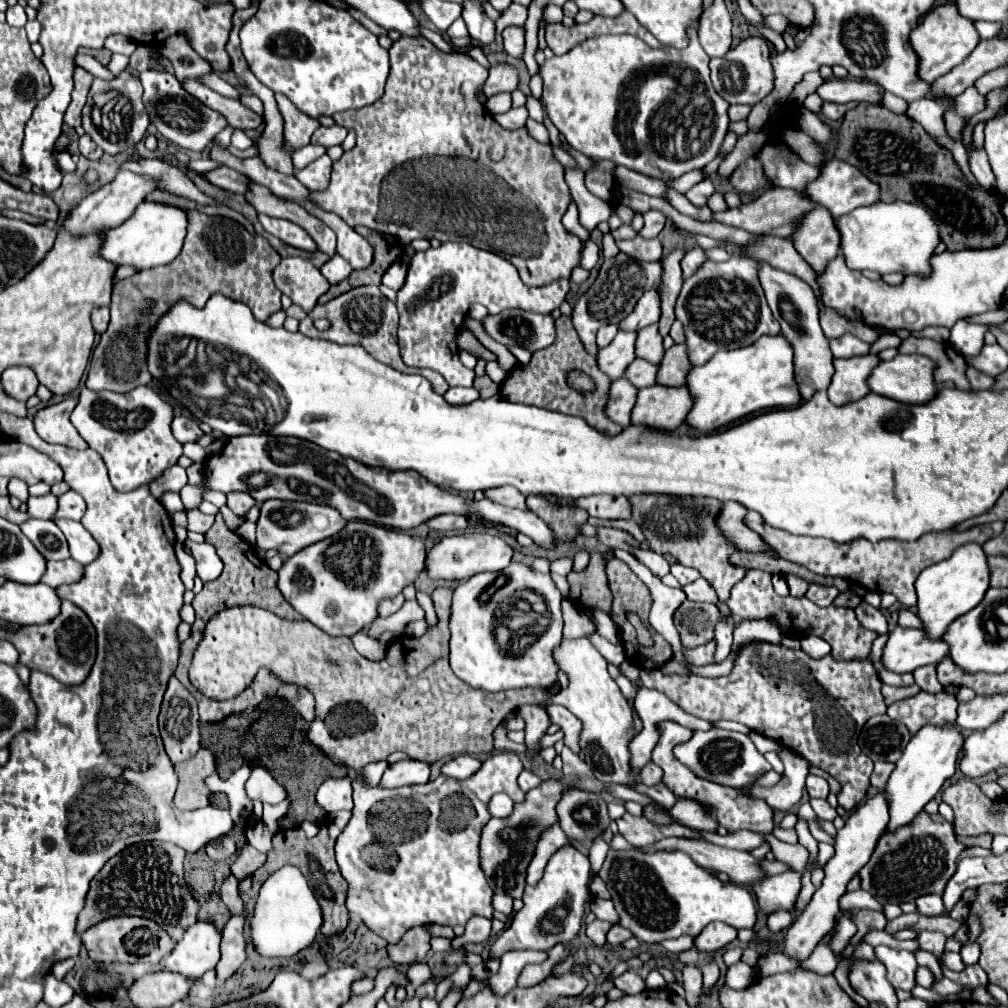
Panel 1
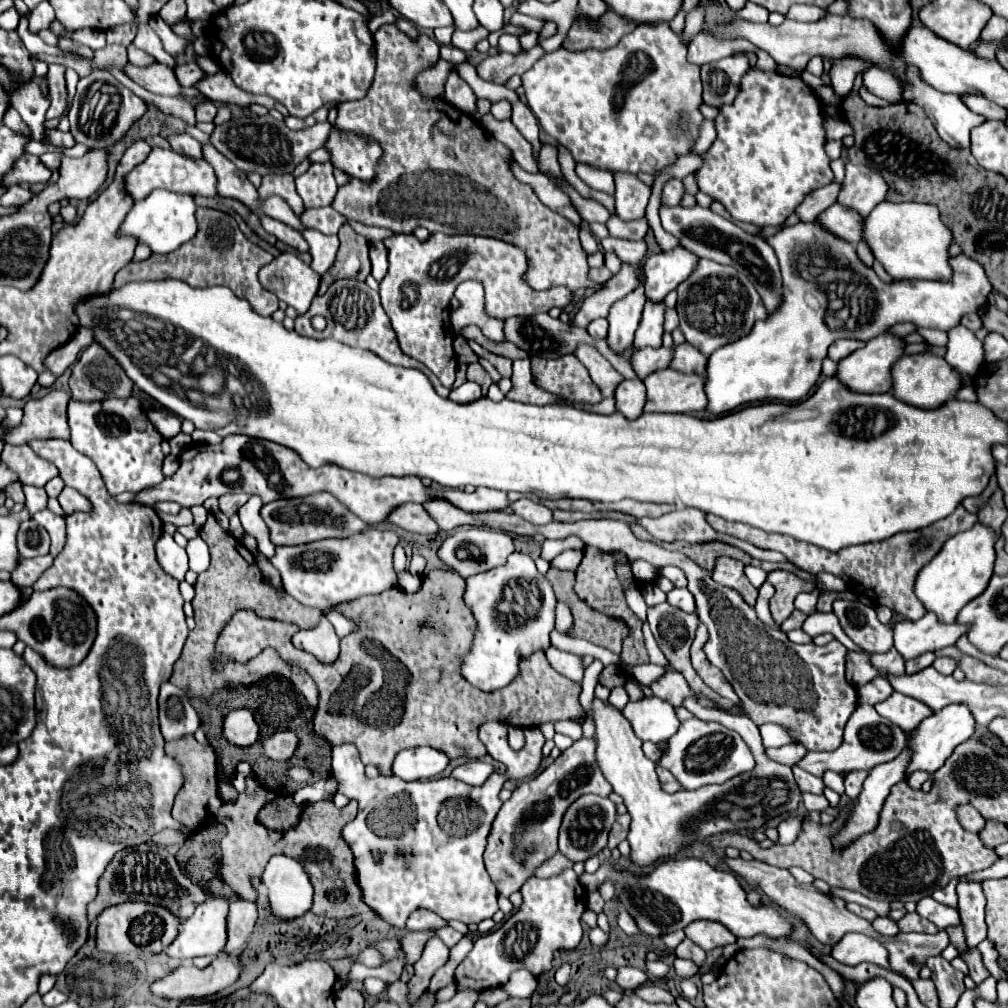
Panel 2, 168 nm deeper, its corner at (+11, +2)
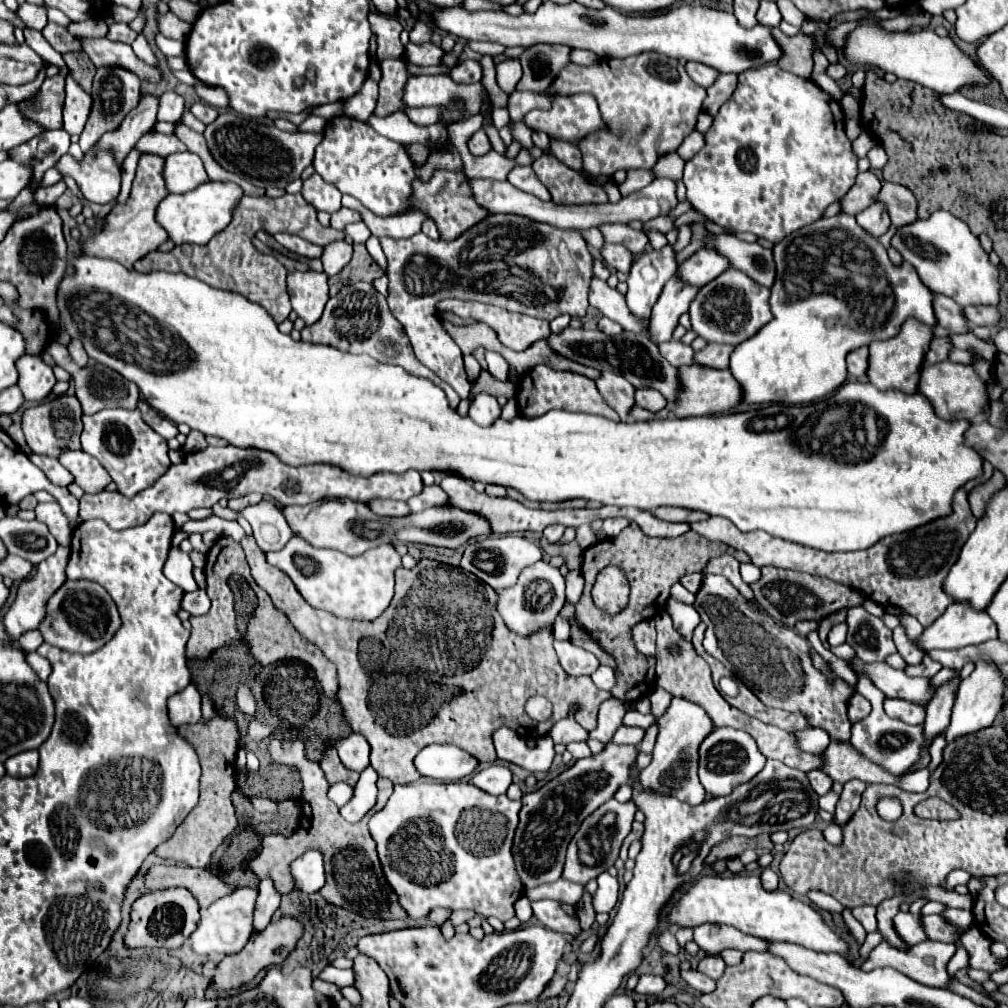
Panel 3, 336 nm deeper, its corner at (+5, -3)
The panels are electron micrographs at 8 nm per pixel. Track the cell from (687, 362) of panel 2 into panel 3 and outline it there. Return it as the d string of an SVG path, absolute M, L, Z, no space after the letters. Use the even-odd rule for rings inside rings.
M708 343L702 351L694 355L694 363L702 367L712 367L712 369L728 369L728 359L732 353L732 345L718 345L718 343Z

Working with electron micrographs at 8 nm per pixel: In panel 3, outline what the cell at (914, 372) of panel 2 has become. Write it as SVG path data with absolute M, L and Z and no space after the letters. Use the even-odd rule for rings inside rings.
M952 361L924 363L920 371L918 393L922 393L932 403L936 415L942 419L970 419L972 421L988 405L984 381L980 381L980 377L974 373L970 365L960 365Z

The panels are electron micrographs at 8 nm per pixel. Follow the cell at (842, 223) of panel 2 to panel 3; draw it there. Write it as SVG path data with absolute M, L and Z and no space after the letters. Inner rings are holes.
M880 203L866 207L866 211L856 215L856 221L864 231L874 235L876 239L890 229L890 217L888 217L888 213L884 211L884 207Z

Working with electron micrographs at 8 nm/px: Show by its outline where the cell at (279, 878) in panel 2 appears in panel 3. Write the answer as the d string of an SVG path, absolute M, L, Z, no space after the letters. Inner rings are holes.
M306 851L302 857L290 863L290 873L296 889L302 895L314 895L324 885L324 863L318 851Z

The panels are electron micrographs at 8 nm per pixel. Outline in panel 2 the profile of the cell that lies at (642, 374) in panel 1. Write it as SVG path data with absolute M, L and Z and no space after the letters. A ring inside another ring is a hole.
M646 346L644 350L636 352L636 358L632 358L632 364L636 366L638 376L646 378L648 374L652 374L656 370L668 368L672 362L672 356L674 356L674 348L664 348L664 346L650 348L650 346Z

